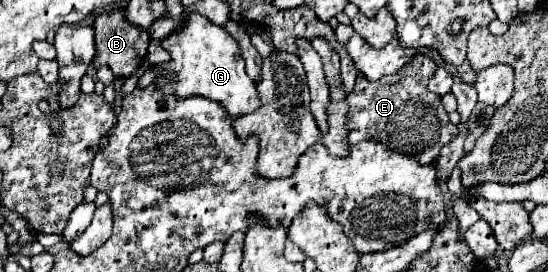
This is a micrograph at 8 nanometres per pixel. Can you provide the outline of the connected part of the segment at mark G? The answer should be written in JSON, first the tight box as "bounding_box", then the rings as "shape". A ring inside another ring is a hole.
{"bounding_box":[154,16,260,118],"shape":[[[190,16],[184,28],[176,28],[164,40],[172,60],[156,66],[154,84],[164,94],[176,96],[204,96],[222,104],[228,116],[238,118],[254,112],[260,106],[256,84],[244,70],[244,58],[238,54],[238,42],[222,26],[212,24],[206,16]]]}

